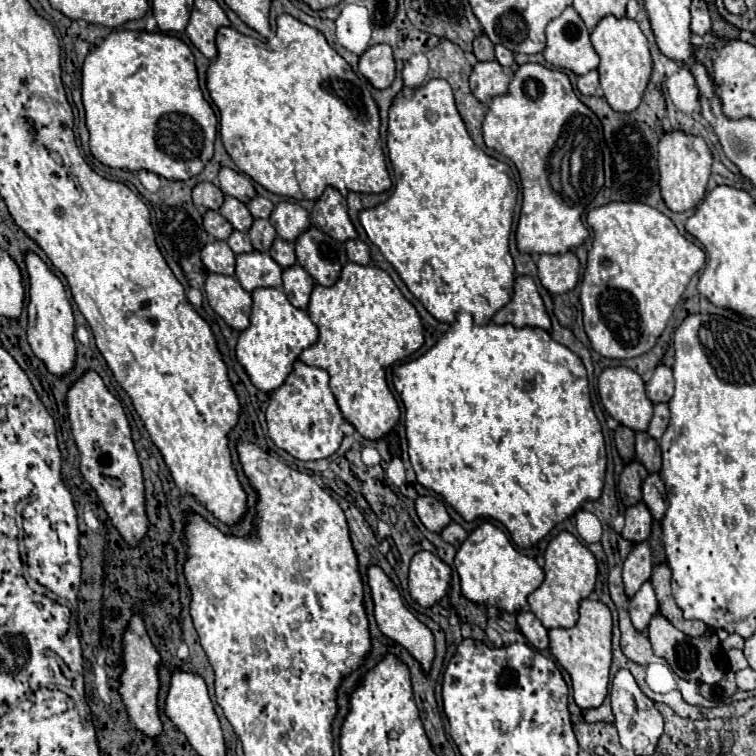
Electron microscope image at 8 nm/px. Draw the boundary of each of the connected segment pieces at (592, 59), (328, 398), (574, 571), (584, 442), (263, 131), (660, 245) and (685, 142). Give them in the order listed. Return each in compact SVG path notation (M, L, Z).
M567 8L559 18L547 24L547 46L543 56L555 68L571 70L577 76L599 66L599 56L589 40L589 32L573 8Z
M295 360L293 370L283 386L269 394L269 438L275 442L275 446L283 448L297 460L321 460L335 454L343 440L343 422L345 418L341 416L337 400L329 388L329 374L323 368L313 368L303 364L301 360Z
M559 532L555 538L551 538L545 550L543 572L545 572L543 584L527 596L529 608L545 628L571 628L579 618L579 602L587 598L595 588L597 580L595 558L573 534Z
M459 312L455 322L437 340L437 344L433 348L429 348L423 356L415 358L411 362L393 366L391 378L393 378L395 390L397 390L403 406L405 406L405 430L407 430L409 462L417 474L417 480L425 488L441 494L467 522L471 522L475 518L493 518L509 530L513 542L519 548L529 548L529 546L537 544L543 536L547 536L555 524L573 516L585 500L597 500L601 496L605 468L607 468L605 440L603 440L601 424L599 424L599 420L591 408L585 366L575 352L571 352L567 346L555 342L549 336L549 332L545 332L541 328L531 328L531 326L525 326L525 328L515 328L513 324L499 326L493 322L485 324L485 326L477 326L473 322L471 314Z
M281 14L277 18L277 30L269 40L257 40L251 36L243 36L235 28L223 26L217 30L217 52L219 52L217 58L207 68L207 90L209 90L211 100L219 108L219 134L221 134L223 146L241 172L251 176L257 184L261 184L269 192L287 196L287 198L295 198L295 200L309 198L309 200L315 201L323 194L323 190L327 186L337 188L343 196L347 195L347 191L379 194L391 186L391 178L389 178L383 148L381 148L381 136L379 136L379 110L377 110L375 100L369 94L369 84L365 78L359 78L351 70L351 66L327 44L325 36L317 28L311 28L311 26L299 22L291 14Z
M611 202L587 214L593 228L593 248L580 283L583 324L595 352L611 360L627 360L649 352L663 334L689 280L705 266L705 252L679 234L677 226L659 210L639 202Z
M667 132L661 142L659 142L659 186L661 186L661 196L671 212L685 212L695 208L707 190L707 180L711 174L711 164L713 156L709 146L705 144L703 138L685 134L685 132Z

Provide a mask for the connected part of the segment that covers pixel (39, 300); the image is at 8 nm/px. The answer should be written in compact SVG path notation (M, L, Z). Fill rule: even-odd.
M25 252L25 266L29 272L29 304L27 304L27 338L31 344L31 350L37 358L45 362L51 374L65 374L75 364L75 322L73 322L73 310L67 300L65 288L61 280L49 270L49 266L33 252Z

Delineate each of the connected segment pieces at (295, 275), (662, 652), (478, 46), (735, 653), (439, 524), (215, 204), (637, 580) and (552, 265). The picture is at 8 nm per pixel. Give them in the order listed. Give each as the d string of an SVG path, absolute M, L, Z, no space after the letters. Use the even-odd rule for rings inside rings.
M293 264L283 270L283 292L287 294L289 302L295 308L301 308L301 310L307 308L311 288L313 288L313 280L299 264Z
M657 614L655 620L651 620L651 624L647 628L647 636L651 640L655 656L665 658L667 664L671 666L671 670L679 678L689 680L689 682L703 682L709 686L713 686L725 678L725 658L723 658L723 650L719 652L721 644L713 630L707 630L707 634L703 634L699 638L691 638L691 636L679 632L667 618Z
M481 34L481 36L475 38L475 42L473 42L473 54L475 54L475 58L479 62L487 62L487 60L495 58L493 44L491 44L491 40L485 34Z
M729 650L727 652L727 666L731 672L737 672L737 670L743 670L747 668L747 660L743 656L741 650Z
M419 496L415 500L415 506L417 506L415 510L417 510L419 520L431 532L441 532L451 522L443 502L437 500L435 496Z
M199 182L193 188L193 204L205 206L207 210L219 210L223 204L223 192L211 182Z
M635 544L631 554L627 556L623 564L623 584L625 584L625 594L627 598L633 598L635 592L651 578L651 550L649 544Z
M565 252L565 254L557 254L557 256L543 254L537 262L537 268L539 268L539 280L549 294L565 294L565 292L573 290L579 280L579 260L573 252Z

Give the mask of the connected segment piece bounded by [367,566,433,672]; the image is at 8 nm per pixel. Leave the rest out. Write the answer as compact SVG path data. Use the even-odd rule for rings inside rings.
M369 566L367 568L367 584L371 588L371 598L373 598L373 604L375 604L375 620L377 620L377 626L379 630L393 638L397 644L401 644L403 648L407 648L415 660L421 662L423 670L427 672L431 668L431 662L433 662L433 634L431 630L419 622L401 602L401 596L395 588L395 584L389 580L389 576L379 568L379 566Z

